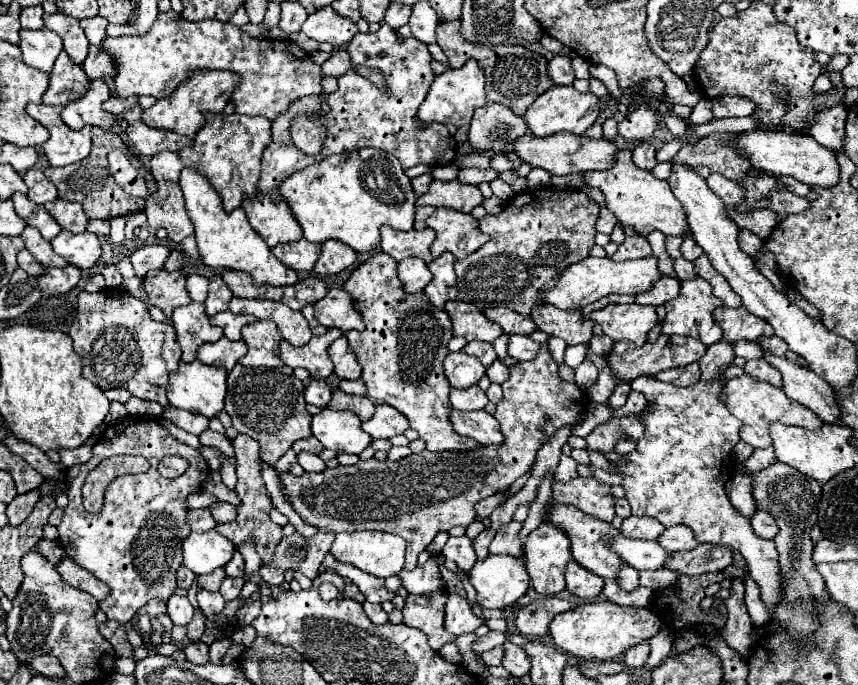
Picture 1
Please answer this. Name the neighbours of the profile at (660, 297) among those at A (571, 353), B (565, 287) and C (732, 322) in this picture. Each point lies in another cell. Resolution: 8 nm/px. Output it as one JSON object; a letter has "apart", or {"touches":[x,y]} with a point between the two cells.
{"A":"apart","B":{"touches":[650,287]},"C":"apart"}

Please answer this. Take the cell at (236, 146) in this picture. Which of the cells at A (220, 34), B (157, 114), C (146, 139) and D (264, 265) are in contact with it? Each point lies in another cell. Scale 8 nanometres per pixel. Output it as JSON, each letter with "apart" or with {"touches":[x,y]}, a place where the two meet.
{"A":{"touches":[254,115]},"B":{"touches":[204,120]},"C":{"touches":[186,146]},"D":{"touches":[213,189]}}

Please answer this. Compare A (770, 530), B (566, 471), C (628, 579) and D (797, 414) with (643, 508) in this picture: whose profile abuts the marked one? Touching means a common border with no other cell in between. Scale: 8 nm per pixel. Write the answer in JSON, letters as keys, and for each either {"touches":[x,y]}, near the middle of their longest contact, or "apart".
{"A":{"touches":[757,534]},"B":"apart","C":"apart","D":{"touches":[737,419]}}

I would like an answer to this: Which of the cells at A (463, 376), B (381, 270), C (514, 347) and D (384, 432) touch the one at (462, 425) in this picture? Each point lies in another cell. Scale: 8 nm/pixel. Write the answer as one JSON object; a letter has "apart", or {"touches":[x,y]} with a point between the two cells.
{"A":"apart","B":{"touches":[462,435]},"C":"apart","D":"apart"}

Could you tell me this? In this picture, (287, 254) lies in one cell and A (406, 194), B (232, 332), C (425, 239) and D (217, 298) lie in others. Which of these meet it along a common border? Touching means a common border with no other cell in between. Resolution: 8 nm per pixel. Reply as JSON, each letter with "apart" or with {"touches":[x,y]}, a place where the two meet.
{"A":{"touches":[311,241]},"B":"apart","C":"apart","D":"apart"}

